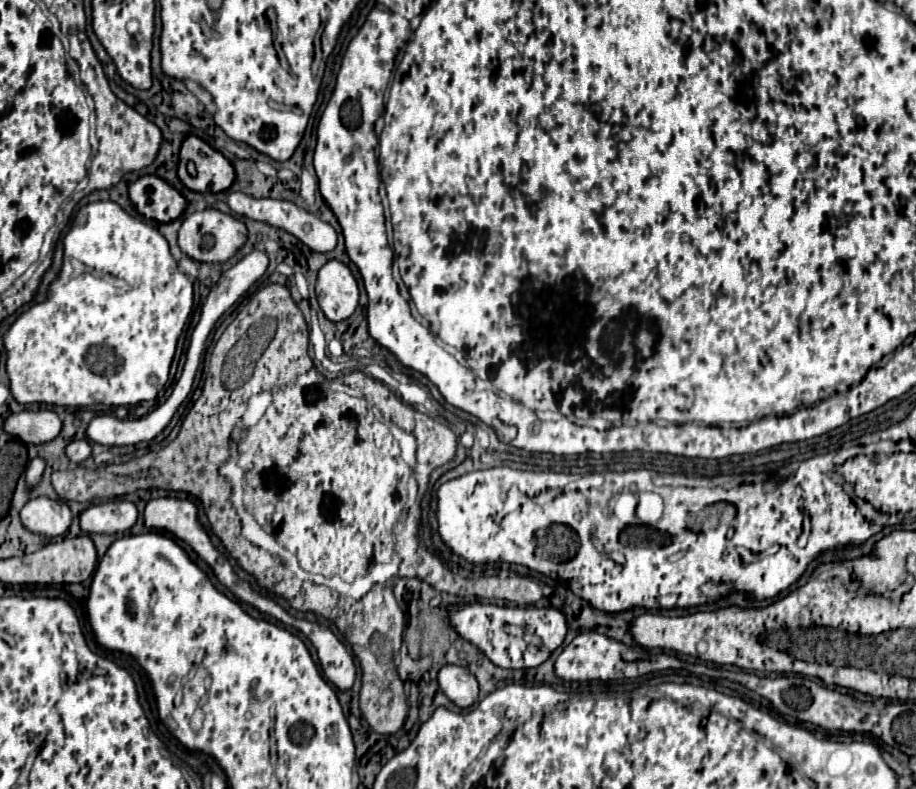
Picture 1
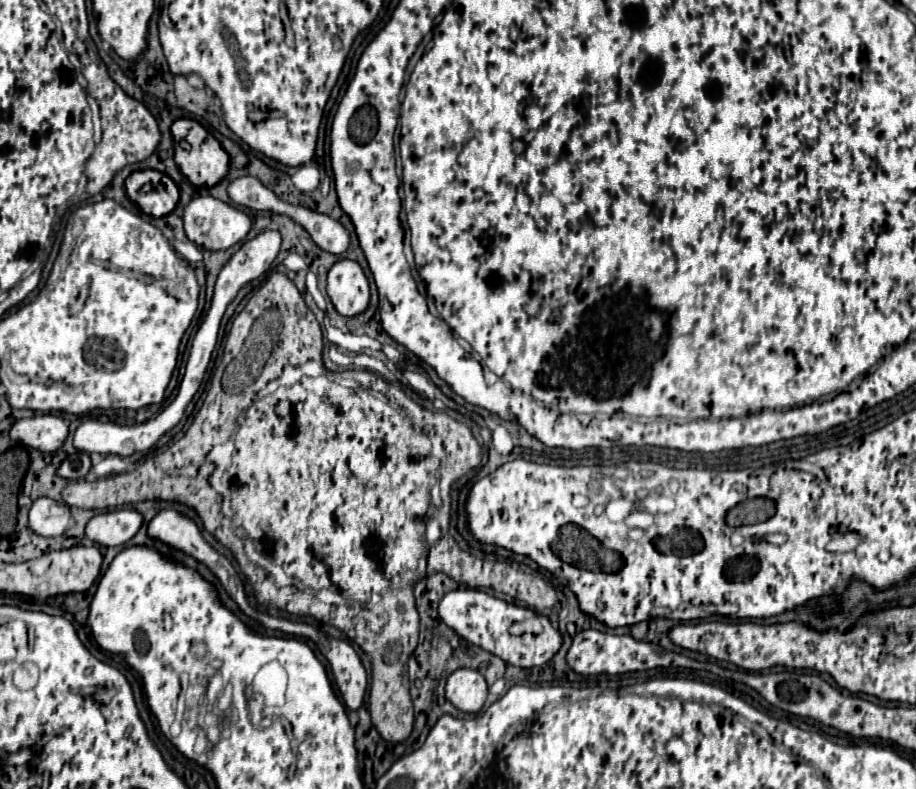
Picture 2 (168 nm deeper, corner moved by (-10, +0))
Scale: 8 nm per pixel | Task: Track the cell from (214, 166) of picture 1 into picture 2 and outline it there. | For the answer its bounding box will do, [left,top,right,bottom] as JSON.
[172,119,230,187]

